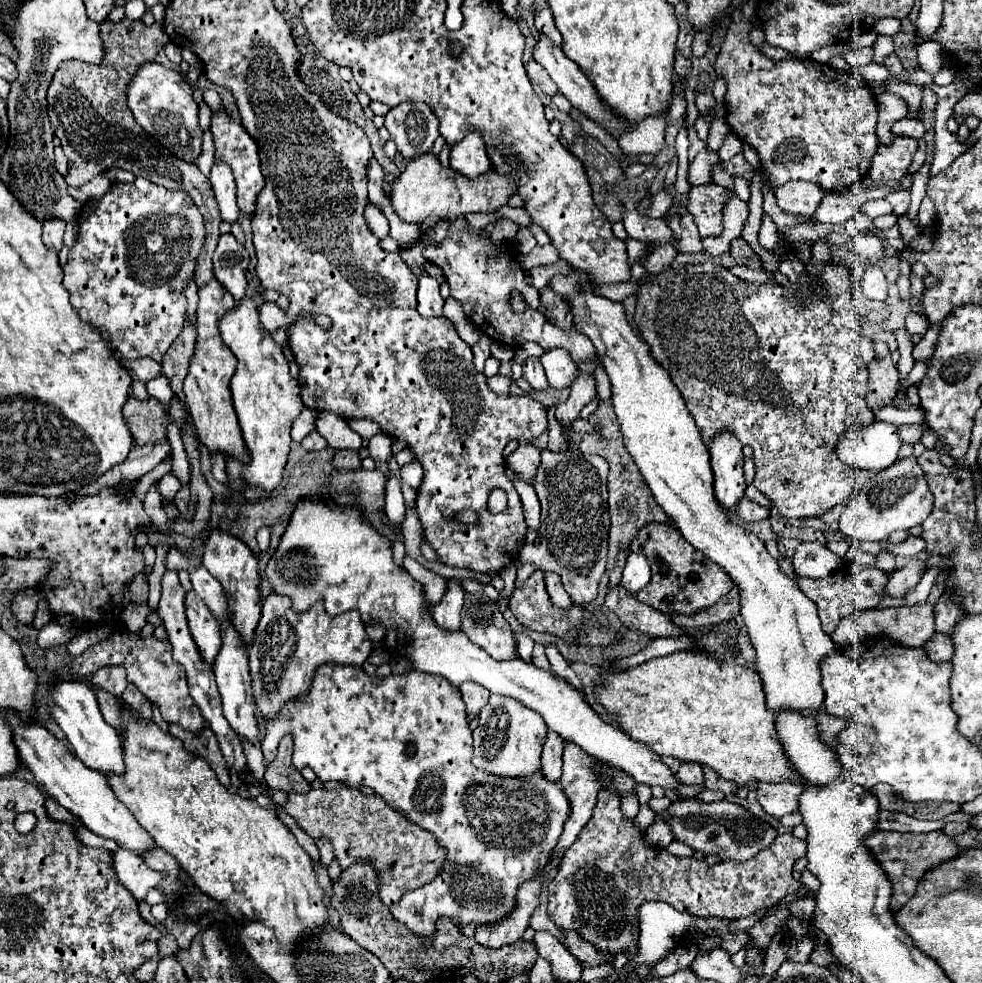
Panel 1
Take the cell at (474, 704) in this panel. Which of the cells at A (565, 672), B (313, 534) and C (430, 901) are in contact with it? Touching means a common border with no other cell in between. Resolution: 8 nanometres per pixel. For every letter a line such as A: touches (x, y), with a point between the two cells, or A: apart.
A: apart
B: touches (476, 683)
C: touches (462, 700)

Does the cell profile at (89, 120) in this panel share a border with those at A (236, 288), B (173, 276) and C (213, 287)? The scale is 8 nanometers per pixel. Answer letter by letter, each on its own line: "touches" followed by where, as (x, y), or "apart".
A: touches (213, 256)
B: touches (194, 203)
C: touches (207, 283)

